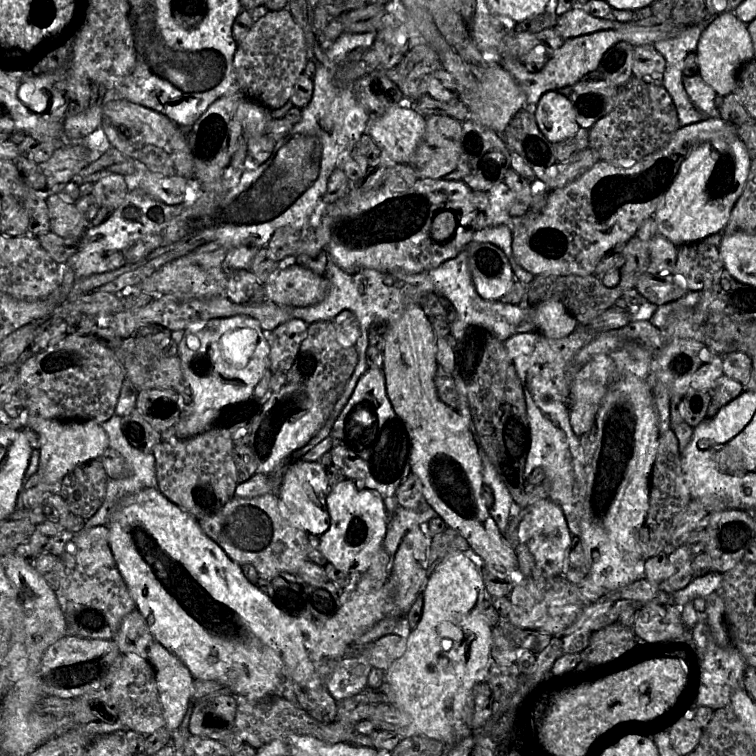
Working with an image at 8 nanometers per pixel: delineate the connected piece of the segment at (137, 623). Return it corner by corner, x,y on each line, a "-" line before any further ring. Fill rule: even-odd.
134,609
121,621
113,641
122,655
136,654
147,659
148,649
155,639
143,615
138,609

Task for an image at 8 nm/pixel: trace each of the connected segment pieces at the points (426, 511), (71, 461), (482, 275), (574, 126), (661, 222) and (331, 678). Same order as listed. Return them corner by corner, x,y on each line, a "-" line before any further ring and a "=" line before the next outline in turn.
425,500
417,510
397,507
395,513
389,518
387,532
383,541
383,548
392,560
407,532
413,527
427,524
430,519
436,516
438,514
=
26,411
26,427
34,430
39,437
40,459
37,473
42,482
53,488
51,493
59,493
63,477
76,466
99,458
109,448
105,430
93,420
45,419
=
472,241
465,249
476,291
485,300
499,301
515,282
509,259
491,243
=
558,91
544,93
531,108
539,130
553,144
573,138
579,129
570,100
=
737,137
716,138
694,148
683,160
672,184
653,215
658,234
676,246
721,233
747,182
751,158
=
344,657
327,665
329,665
329,675
325,679
325,687
336,702
357,695
368,686
368,675
372,666
366,657

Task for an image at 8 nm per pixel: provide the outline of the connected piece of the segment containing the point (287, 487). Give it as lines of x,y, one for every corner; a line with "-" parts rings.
297,460
286,469
277,496
286,519
294,527
320,537
330,527
327,496
330,491
325,468
318,461

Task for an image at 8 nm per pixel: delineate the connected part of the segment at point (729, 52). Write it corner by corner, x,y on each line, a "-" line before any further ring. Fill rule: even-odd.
724,13
713,17
702,32
695,51
699,74
717,95
733,93
740,70
754,58
754,48
747,24
740,21
735,13

